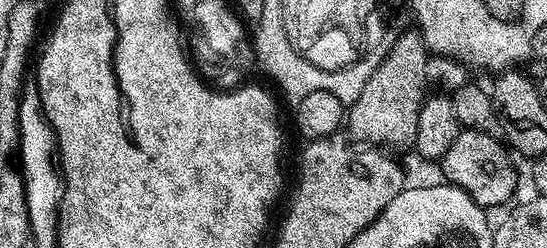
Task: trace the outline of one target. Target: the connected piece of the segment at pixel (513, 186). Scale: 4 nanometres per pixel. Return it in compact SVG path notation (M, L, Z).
M462 128L455 143L439 158L439 166L448 184L457 186L482 209L492 211L496 205L508 206L517 189L517 169L508 152L510 150L498 138L473 128Z

